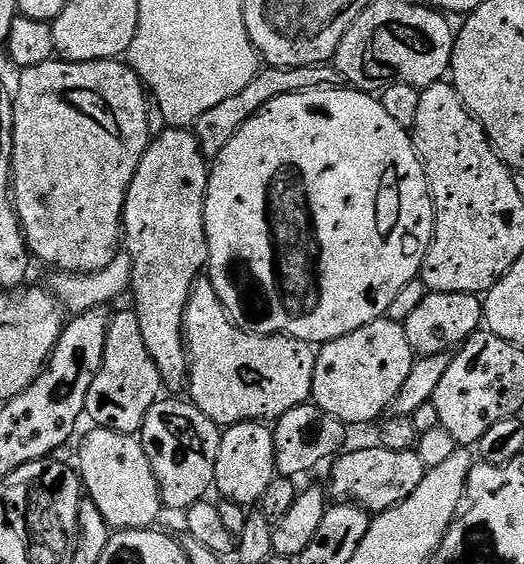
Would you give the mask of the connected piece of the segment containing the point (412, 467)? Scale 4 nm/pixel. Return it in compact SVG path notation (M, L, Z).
M373 447L373 449L356 449L353 453L348 452L341 452L331 462L331 496L340 503L359 505L372 515L384 513L390 507L405 501L418 487L418 483L422 483L426 472L422 459L418 459L416 452L411 449L390 451Z

